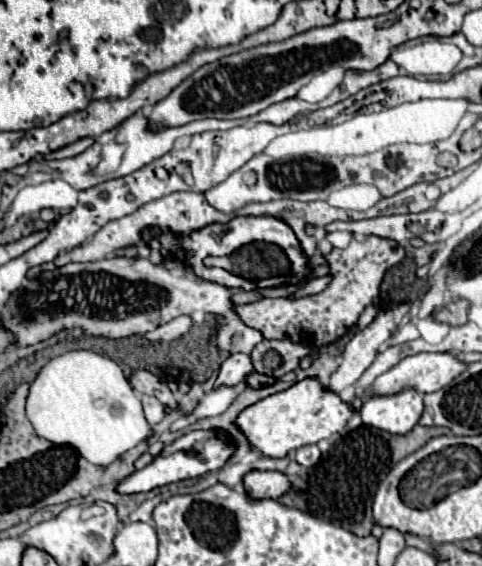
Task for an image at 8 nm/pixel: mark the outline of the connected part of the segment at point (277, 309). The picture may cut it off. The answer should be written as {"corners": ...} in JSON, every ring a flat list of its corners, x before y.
{"corners":[[370,235,364,241,352,239,348,249,332,249,324,259,330,267,332,281,322,293,298,299,264,297,248,305,238,305,236,311,240,319,248,327,260,331,264,339,290,339,306,347,326,347,346,335,346,331,358,321,364,307,370,305,372,299,380,293,384,273,404,259,404,247,396,241]]}

